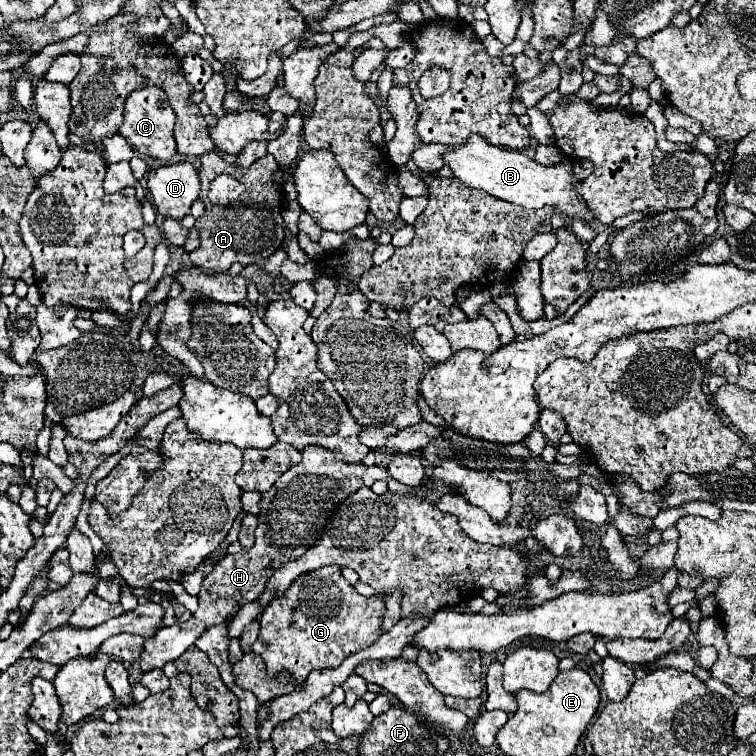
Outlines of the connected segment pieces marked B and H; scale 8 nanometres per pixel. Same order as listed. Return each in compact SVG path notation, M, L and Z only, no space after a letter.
M472 136L466 144L448 152L444 160L454 170L458 180L468 184L470 188L480 188L504 202L510 202L528 210L554 206L568 218L576 218L586 224L596 220L596 214L588 208L584 198L574 190L580 184L580 180L574 178L572 160L564 158L554 166L542 166L536 160L530 160L528 156L520 154L518 150L492 146L482 136Z
M306 446L302 450L300 464L284 472L274 488L262 492L256 544L250 550L240 550L232 556L226 554L214 566L214 572L210 572L210 576L206 576L202 584L202 590L198 594L200 606L192 614L192 618L188 622L178 622L172 628L160 628L154 638L146 640L144 652L140 656L140 670L150 672L154 668L162 668L170 660L176 660L186 648L196 642L196 638L208 626L224 624L234 604L244 606L248 602L254 602L264 592L266 582L276 568L280 568L286 560L302 556L302 552L306 552L306 548L310 548L318 540L326 518L330 516L330 512L334 512L342 498L348 496L348 492L356 492L360 486L372 486L377 480L384 480L386 474L386 468L364 466L362 462L350 464L340 460L338 456L334 456L334 452L326 448Z

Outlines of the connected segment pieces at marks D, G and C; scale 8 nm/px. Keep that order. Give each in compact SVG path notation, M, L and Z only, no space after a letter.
M188 162L162 166L148 174L148 190L162 216L182 220L190 214L192 202L198 200L200 178L196 168Z
M322 566L298 576L290 588L274 598L260 616L260 634L252 652L266 660L270 676L286 670L302 682L312 670L338 668L344 658L368 648L382 636L384 600L380 596L360 596L344 580L338 566Z
M144 88L138 92L132 92L126 100L126 110L124 110L124 122L120 126L120 136L126 138L126 142L148 156L166 160L172 154L176 154L176 140L172 134L174 128L174 110L170 108L170 102L166 98L166 92L162 88Z

